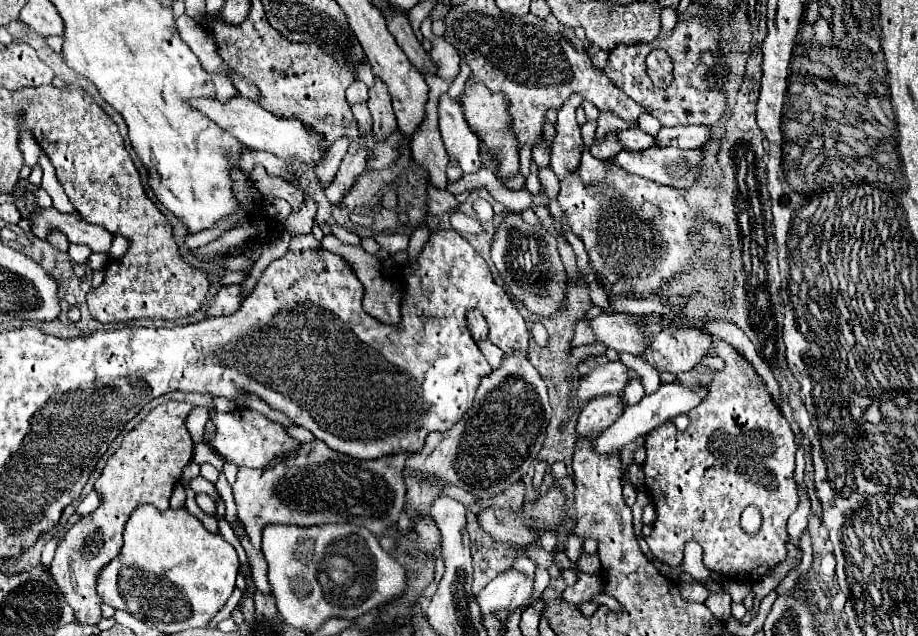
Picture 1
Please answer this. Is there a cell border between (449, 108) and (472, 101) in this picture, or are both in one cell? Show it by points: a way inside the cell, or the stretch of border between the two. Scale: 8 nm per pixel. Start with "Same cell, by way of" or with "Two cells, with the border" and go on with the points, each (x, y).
Two cells, with the border (459, 99), (471, 129), (477, 133), (481, 141)

